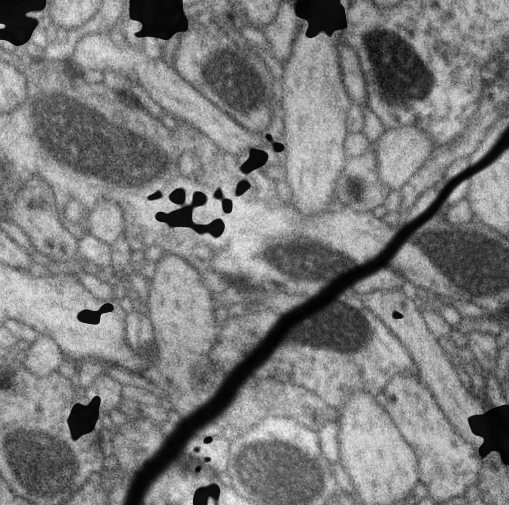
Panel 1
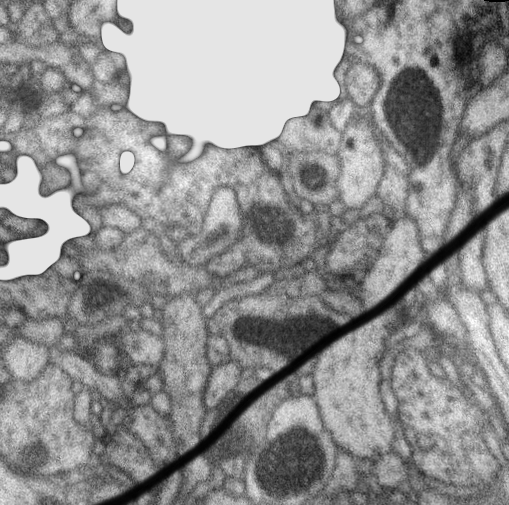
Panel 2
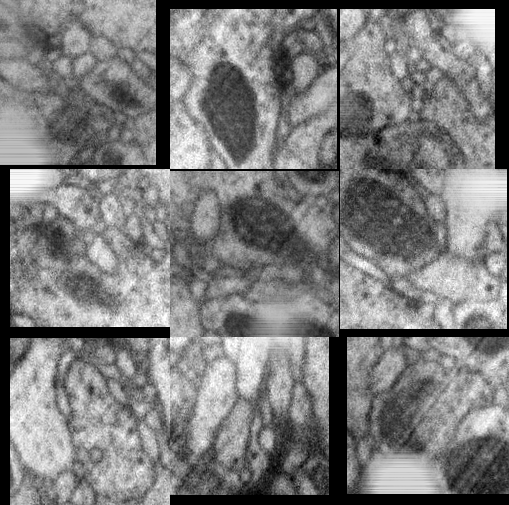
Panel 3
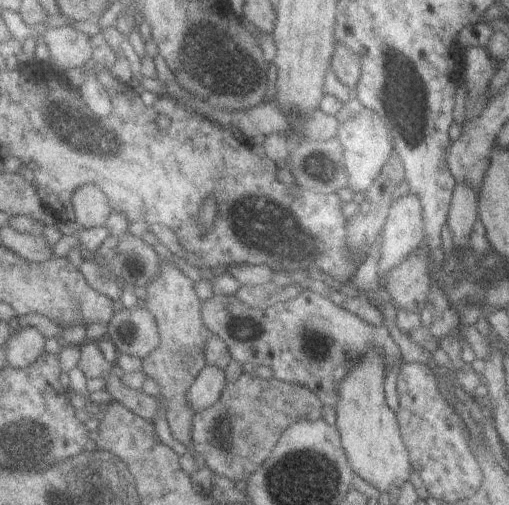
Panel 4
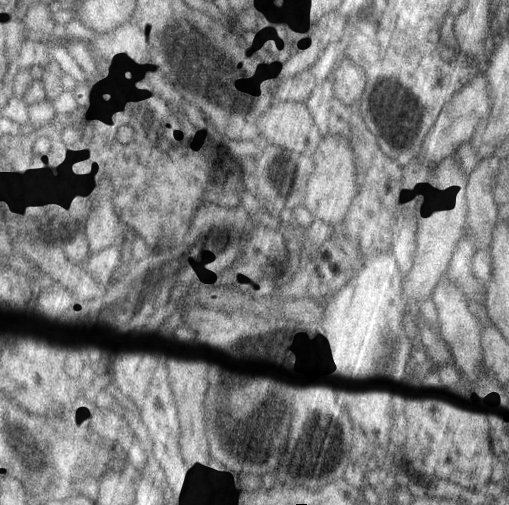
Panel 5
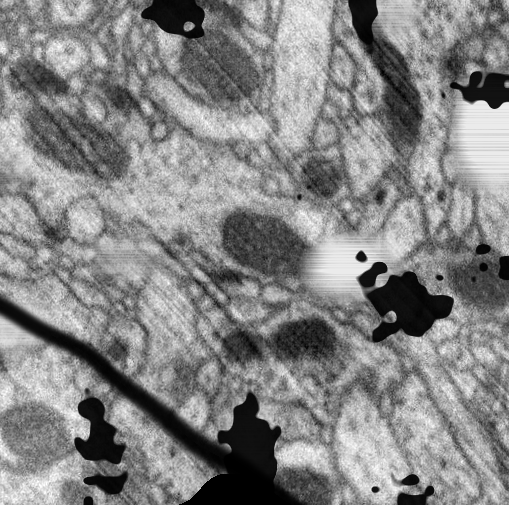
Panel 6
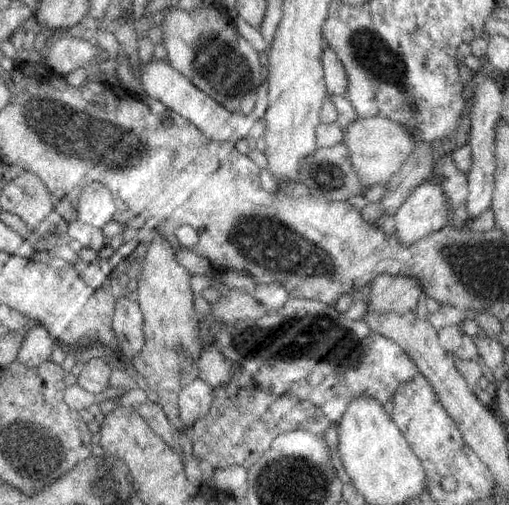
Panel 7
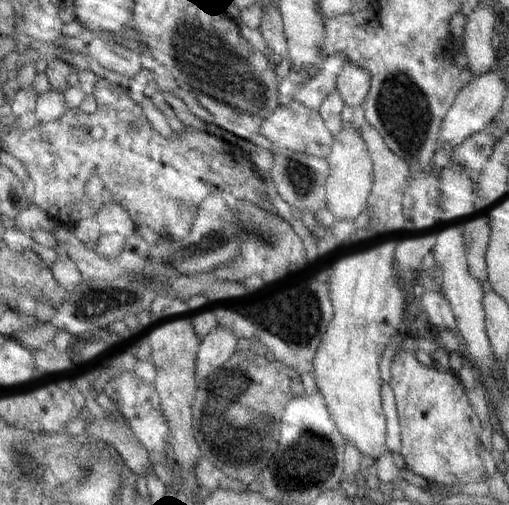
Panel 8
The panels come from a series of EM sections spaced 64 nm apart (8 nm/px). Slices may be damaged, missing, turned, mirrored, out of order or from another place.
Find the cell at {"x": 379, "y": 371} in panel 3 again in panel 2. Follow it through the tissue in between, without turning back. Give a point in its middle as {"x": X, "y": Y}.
{"x": 224, "y": 377}

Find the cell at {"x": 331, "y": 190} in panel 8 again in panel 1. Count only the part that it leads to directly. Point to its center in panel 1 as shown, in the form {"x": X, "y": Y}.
{"x": 400, "y": 153}

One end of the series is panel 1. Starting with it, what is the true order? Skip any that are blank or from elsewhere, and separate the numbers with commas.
1, 7, 6, 4, 3, 2, 8, 5

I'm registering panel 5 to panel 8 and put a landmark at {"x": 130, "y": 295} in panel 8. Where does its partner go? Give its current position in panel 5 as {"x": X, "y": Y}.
{"x": 116, "y": 317}

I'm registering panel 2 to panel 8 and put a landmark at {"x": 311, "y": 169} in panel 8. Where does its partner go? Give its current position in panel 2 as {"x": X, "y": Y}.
{"x": 315, "y": 166}

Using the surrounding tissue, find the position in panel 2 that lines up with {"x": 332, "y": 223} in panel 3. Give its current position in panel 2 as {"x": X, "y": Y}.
{"x": 340, "y": 231}

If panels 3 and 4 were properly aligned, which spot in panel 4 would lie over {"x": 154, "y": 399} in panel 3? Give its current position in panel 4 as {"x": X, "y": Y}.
{"x": 484, "y": 398}

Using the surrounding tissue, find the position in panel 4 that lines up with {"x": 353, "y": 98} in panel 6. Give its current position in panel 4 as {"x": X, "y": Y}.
{"x": 356, "y": 92}

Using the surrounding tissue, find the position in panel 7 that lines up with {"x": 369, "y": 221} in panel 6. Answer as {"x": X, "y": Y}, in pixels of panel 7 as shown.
{"x": 376, "y": 215}

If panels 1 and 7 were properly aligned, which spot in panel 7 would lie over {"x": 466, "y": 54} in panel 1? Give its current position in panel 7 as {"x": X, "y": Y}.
{"x": 439, "y": 39}

